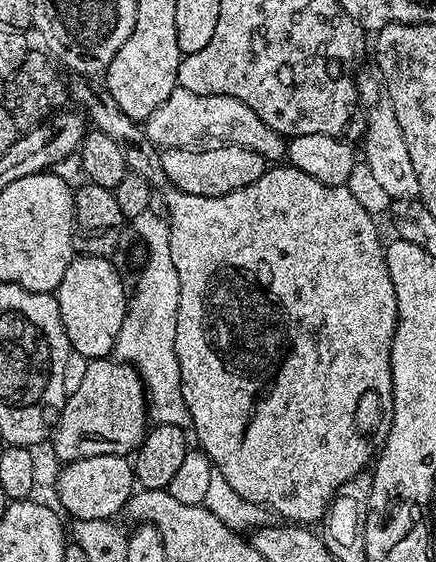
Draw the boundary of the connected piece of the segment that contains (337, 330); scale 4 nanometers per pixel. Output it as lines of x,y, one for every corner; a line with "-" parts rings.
83,77
68,78
67,89
70,98
80,103
78,106
85,112
94,130
109,135
117,142
121,153
125,156
128,170
137,173
139,177
150,183
157,192
158,198
160,195
164,205
167,206
165,215
169,229
169,252
173,269
177,269
180,281
176,351
178,364
181,367
181,394
192,418
190,430
193,432
194,442
195,439
199,442
196,443
198,450
204,451
210,457
214,470
221,477
225,477
225,481
233,485
233,493
245,497
245,501
257,503
264,509
272,507
283,518
280,520
291,525
318,524
327,512
327,506
330,505
337,489
341,489
341,485
349,481
349,477
357,477
357,473
368,470
372,462
373,451
371,455
371,447
367,444
368,436
355,427
355,414
361,397
374,393
383,401
391,398
391,350
399,314
397,313
397,293
393,293
393,281
389,277
387,268
385,239
379,236
379,231
375,228
376,220
361,205
361,202
357,201
346,185
330,187
309,177
309,173
301,173
301,169
290,165
268,166
267,172
257,177
253,185
245,185
233,193
225,193
217,197
201,197
193,193
185,193
167,182
164,165
161,162
162,152
149,141
142,126
125,113
121,113
117,101
113,101
113,97
106,89
94,91
87,83
90,82

